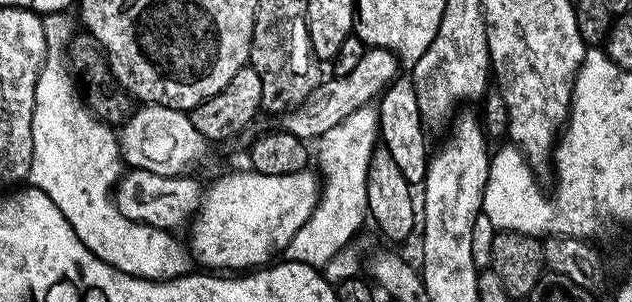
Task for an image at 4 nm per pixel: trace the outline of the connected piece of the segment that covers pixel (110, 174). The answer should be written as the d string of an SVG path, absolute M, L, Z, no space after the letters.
M45 24L45 39L47 40L47 57L37 79L35 88L35 106L33 107L33 159L29 181L34 188L45 191L53 203L69 219L69 227L77 231L77 239L113 268L127 273L127 241L123 241L123 233L127 233L127 219L115 206L113 190L119 183L119 178L125 169L125 162L119 155L119 138L116 130L104 121L91 114L82 96L77 92L77 81L73 76L68 62L65 60L65 50L71 38L77 32L76 26Z

